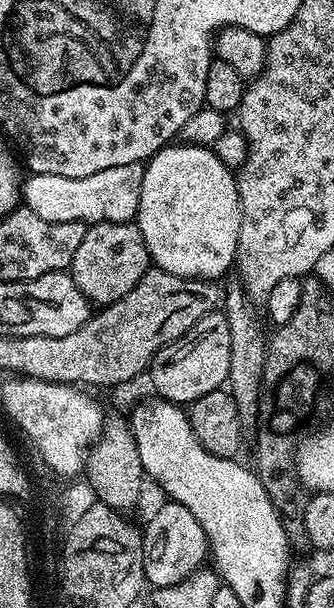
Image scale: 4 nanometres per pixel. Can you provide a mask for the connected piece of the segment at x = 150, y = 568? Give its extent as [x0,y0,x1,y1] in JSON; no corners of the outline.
[141,499,209,589]

